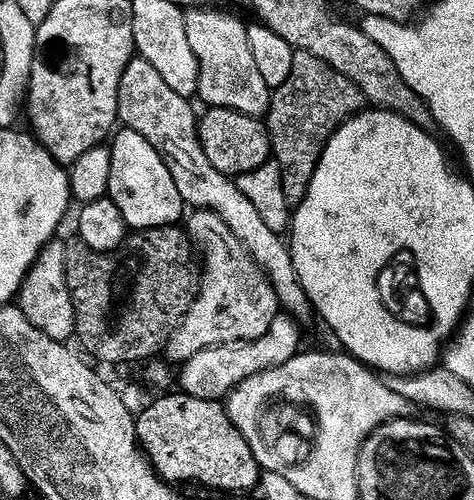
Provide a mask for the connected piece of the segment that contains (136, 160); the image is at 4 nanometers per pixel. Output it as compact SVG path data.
M121 127L112 139L108 144L111 177L107 195L119 209L126 228L144 229L176 224L183 215L179 189L175 189L175 181L171 181L171 173L167 173L167 165L163 165L163 157L159 157L151 141L130 127Z

